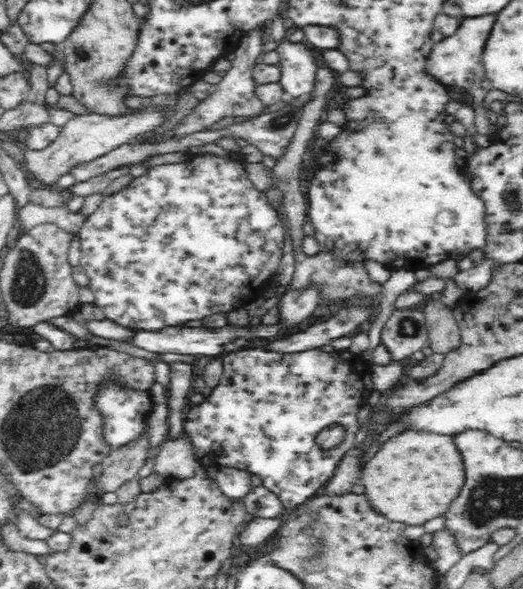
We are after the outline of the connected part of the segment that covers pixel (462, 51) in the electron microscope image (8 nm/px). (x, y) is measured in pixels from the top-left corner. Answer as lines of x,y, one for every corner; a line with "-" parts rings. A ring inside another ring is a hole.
480,16
477,19
463,19
456,32
456,36
445,37
444,40
432,44
422,70
442,86
459,86
466,88
470,86
470,78
466,76
482,76
482,54
488,34
491,32
495,16

